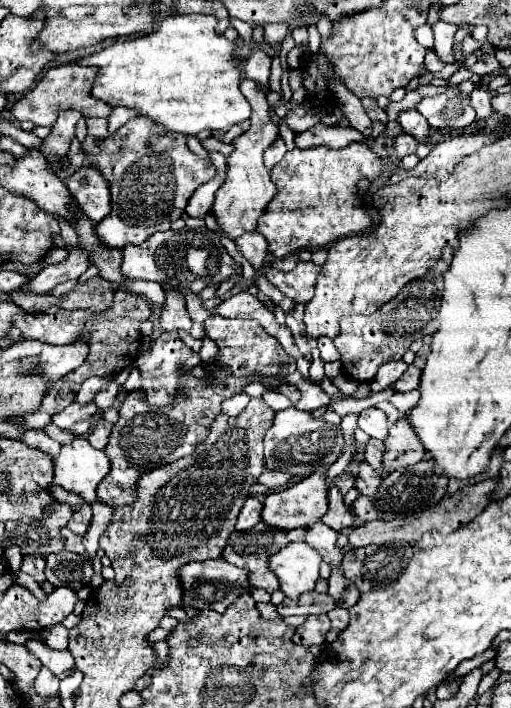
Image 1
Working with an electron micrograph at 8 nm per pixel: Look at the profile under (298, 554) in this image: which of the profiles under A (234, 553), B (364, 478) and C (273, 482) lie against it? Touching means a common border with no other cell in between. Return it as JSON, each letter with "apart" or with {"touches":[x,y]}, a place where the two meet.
{"A":{"touches":[270,569]},"B":"apart","C":"apart"}

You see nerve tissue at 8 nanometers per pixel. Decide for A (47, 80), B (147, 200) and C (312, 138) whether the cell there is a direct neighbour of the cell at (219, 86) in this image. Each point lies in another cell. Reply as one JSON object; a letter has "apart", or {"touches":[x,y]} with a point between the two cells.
{"A":{"touches":[92,83]},"B":{"touches":[162,125]},"C":"apart"}

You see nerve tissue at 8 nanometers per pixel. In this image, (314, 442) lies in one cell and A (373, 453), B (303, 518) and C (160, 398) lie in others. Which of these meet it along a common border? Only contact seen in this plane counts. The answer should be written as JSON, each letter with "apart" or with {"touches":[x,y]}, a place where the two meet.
{"A":"apart","B":{"touches":[311,473]},"C":"apart"}

